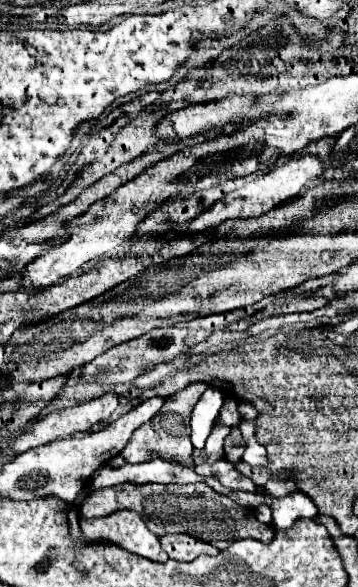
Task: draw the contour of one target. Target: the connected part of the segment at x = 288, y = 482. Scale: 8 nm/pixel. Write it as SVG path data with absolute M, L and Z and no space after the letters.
M273 476L267 482L265 488L275 498L283 498L287 496L287 493L291 493L291 491L297 491L297 487L295 487L295 481L293 478L283 479L277 476Z

